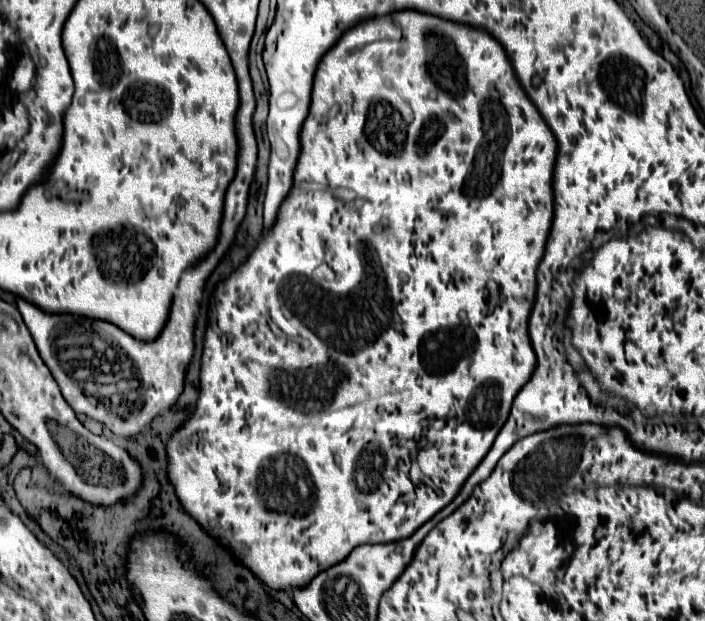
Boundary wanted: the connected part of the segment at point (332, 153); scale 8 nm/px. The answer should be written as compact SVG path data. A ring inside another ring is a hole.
M404 10L404 12L394 12L390 16L382 18L372 18L366 22L360 22L354 26L350 32L338 40L338 44L322 58L316 78L314 78L314 92L312 92L312 106L310 114L306 118L306 124L302 128L302 156L298 158L298 168L294 172L294 188L300 194L292 194L282 202L278 220L270 232L264 234L264 238L258 242L256 250L250 254L250 258L222 284L218 284L212 302L210 302L210 314L208 314L208 328L204 336L204 356L202 356L202 388L200 388L200 398L198 398L198 408L190 416L190 420L184 422L184 426L176 432L174 438L168 440L168 472L170 472L170 482L176 486L176 496L180 498L184 510L202 524L202 528L222 540L224 546L228 546L236 556L242 556L258 576L262 576L264 584L270 584L270 588L294 588L294 584L308 584L312 576L322 572L324 568L330 568L330 564L338 564L338 560L344 560L346 554L350 554L350 548L356 548L356 544L374 544L374 542L390 542L398 540L402 536L410 536L416 528L420 528L430 516L434 516L438 510L442 510L454 496L460 492L462 484L466 482L466 476L480 464L482 456L490 450L490 444L494 442L498 430L502 428L504 420L508 418L510 406L514 396L518 394L518 388L530 380L534 366L536 366L536 356L534 350L530 348L530 338L526 336L526 316L530 314L534 294L536 294L536 266L544 254L546 238L550 232L552 224L552 170L554 170L554 138L550 136L550 128L542 124L542 116L534 112L534 104L526 100L526 92L518 88L518 80L514 76L514 70L510 68L510 62L506 60L506 52L502 52L502 46L488 34L482 32L480 28L456 24L450 20L442 20L438 16L422 14L416 10ZM326 266L330 268L330 276L324 276ZM494 282L498 288L498 300L494 306L488 306L488 284ZM426 418L442 418L444 428L442 430L422 430L422 420ZM410 444L418 448L416 462L422 470L422 474L428 478L428 484L416 486L410 480L410 468L412 468L412 454L410 454Z

